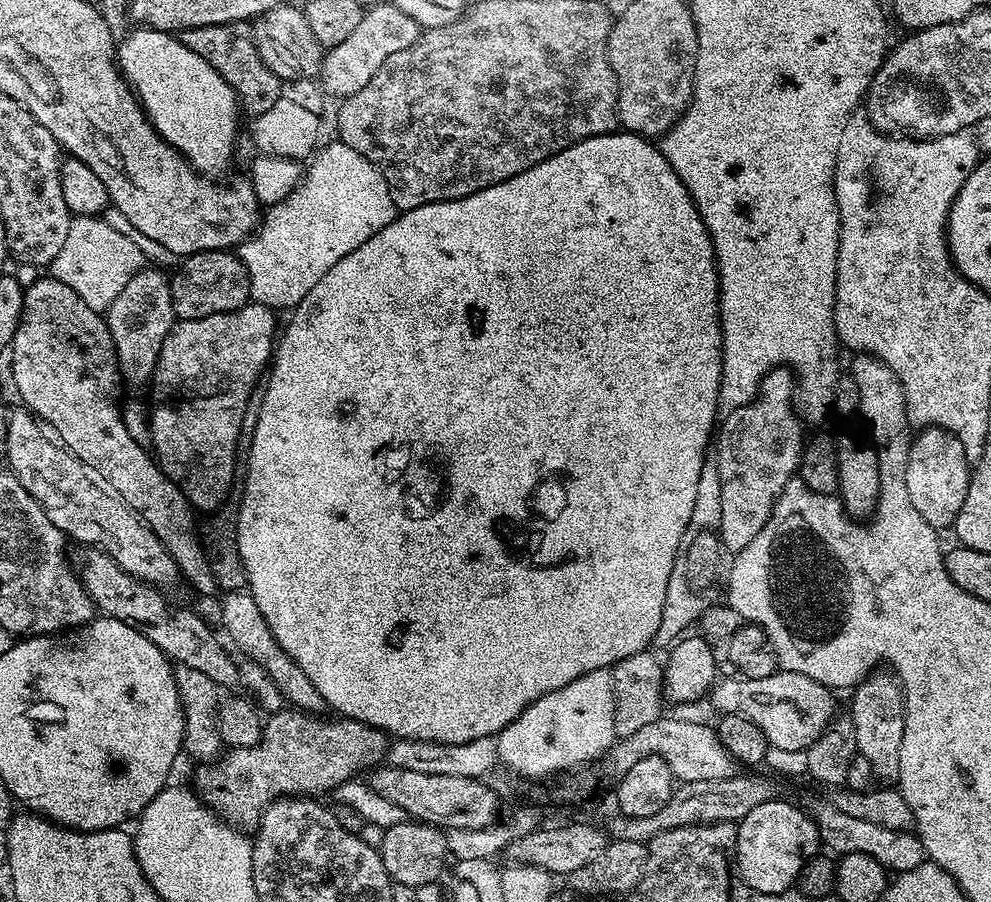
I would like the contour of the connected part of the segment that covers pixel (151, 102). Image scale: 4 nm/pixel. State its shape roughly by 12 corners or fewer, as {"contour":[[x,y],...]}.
{"contour":[[147,26],[118,44],[158,135],[209,178],[238,105],[226,78]]}

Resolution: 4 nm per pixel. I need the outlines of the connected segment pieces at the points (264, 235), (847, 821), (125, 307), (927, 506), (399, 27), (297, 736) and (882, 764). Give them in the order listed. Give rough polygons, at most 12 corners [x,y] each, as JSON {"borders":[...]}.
{"borders":[[[339,140],[236,248],[250,298],[290,310],[398,215]],[[835,803],[814,811],[829,853],[866,854],[889,873],[925,863],[911,831],[850,818]],[[145,266],[106,309],[127,387],[151,381],[177,321],[169,277]],[[944,428],[915,433],[910,502],[951,529],[966,502],[970,461]],[[390,2],[327,49],[318,84],[353,96],[422,29]],[[271,713],[260,741],[204,762],[194,791],[255,830],[385,763],[388,733]],[[891,671],[857,684],[850,719],[877,781],[898,781],[904,694]]]}

